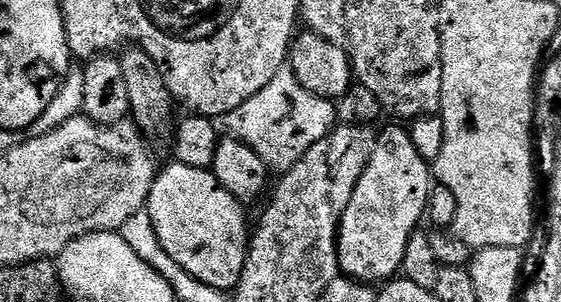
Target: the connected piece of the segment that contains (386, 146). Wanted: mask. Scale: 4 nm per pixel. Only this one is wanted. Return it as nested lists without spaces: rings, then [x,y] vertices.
[[[407,127],[381,131],[373,156],[340,219],[340,272],[358,282],[393,279],[403,269],[408,243],[417,235],[420,219],[424,220],[429,211],[433,187],[433,169],[412,141],[411,131]]]

